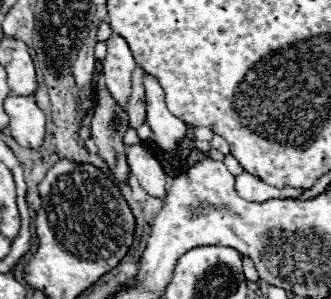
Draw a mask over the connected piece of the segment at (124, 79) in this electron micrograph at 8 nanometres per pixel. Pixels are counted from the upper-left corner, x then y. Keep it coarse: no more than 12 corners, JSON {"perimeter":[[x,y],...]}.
{"perimeter":[[122,36],[106,40],[104,82],[126,106],[136,62]]}

